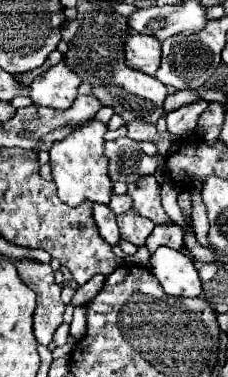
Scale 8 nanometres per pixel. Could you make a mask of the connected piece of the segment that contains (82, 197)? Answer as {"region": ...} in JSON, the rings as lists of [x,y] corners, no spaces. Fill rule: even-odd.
{"region":[[[92,119],[84,127],[72,131],[64,141],[54,143],[50,149],[50,167],[58,187],[58,197],[70,207],[78,207],[84,201],[102,205],[110,203],[114,183],[108,175],[108,159],[104,155],[104,133],[106,125]]]}

